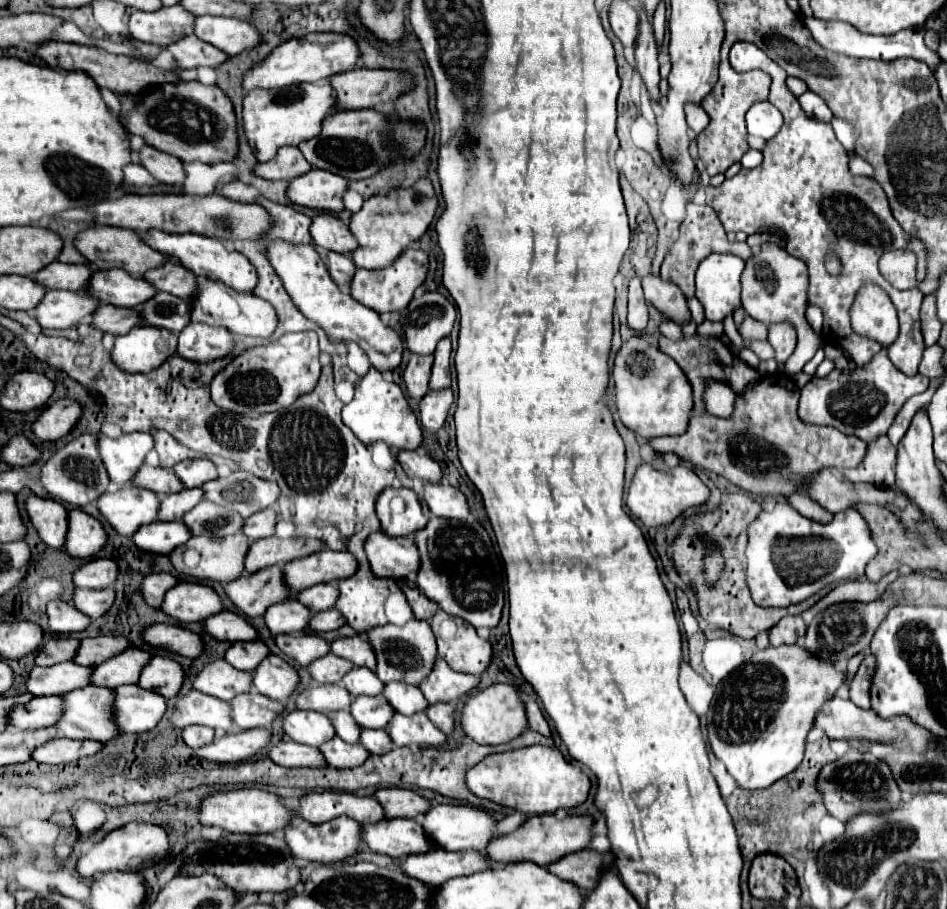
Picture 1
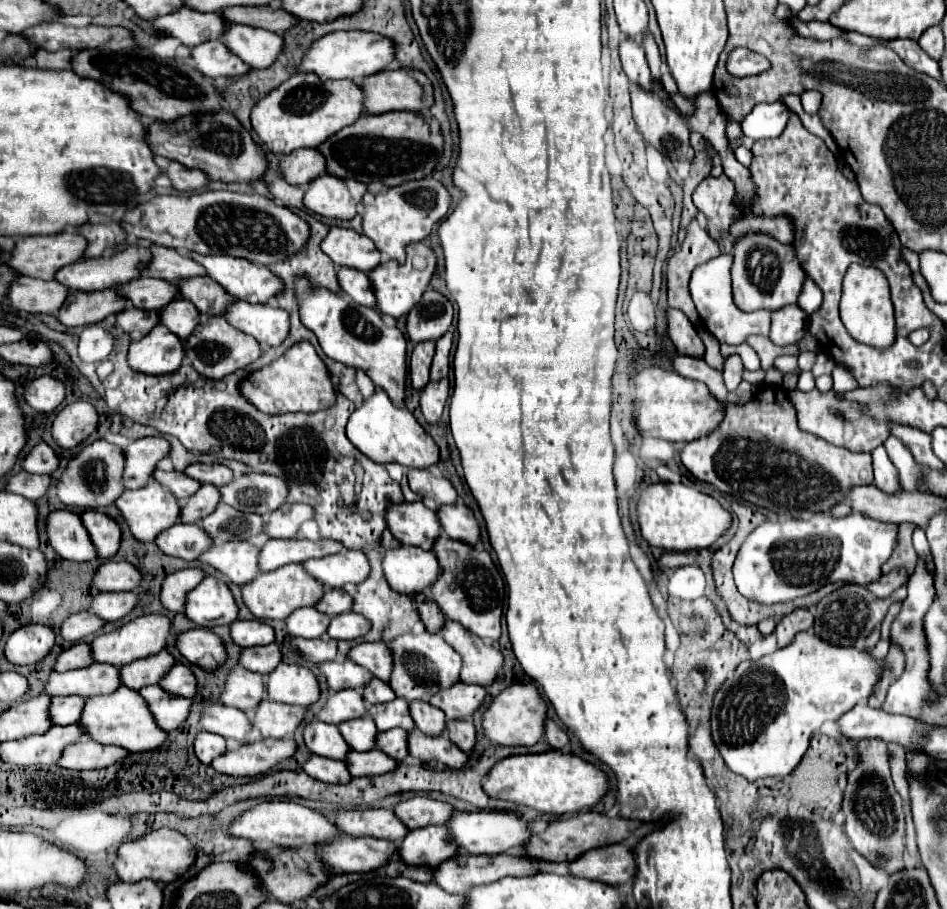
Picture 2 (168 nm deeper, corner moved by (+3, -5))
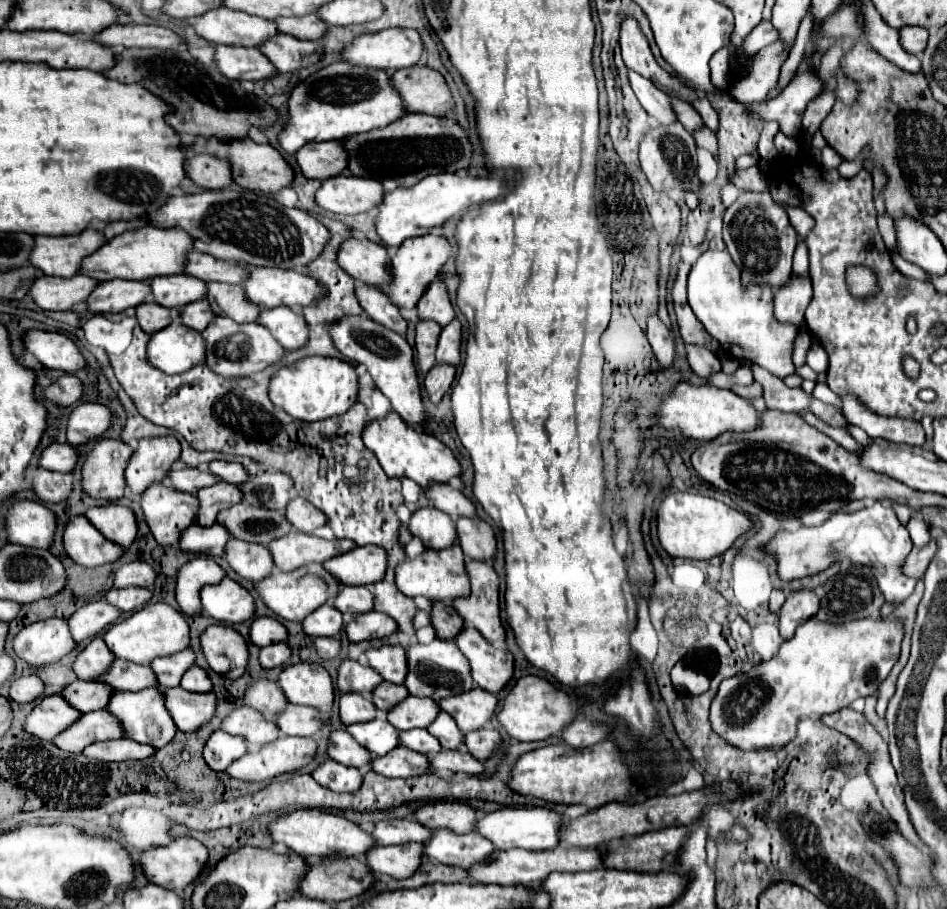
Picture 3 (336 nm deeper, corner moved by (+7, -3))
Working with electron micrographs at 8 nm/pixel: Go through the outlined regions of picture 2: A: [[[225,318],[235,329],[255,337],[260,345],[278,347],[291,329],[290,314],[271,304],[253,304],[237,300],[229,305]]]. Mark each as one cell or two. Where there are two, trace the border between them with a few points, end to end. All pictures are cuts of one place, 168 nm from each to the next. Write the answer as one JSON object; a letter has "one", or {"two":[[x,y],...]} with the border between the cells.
{"A":"one"}

